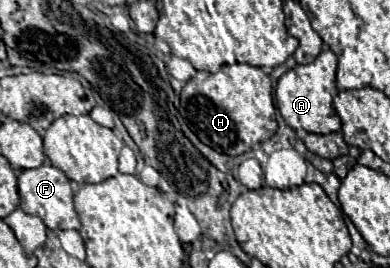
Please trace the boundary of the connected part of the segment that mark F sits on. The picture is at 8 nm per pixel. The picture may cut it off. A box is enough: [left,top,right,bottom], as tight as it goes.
[18,164,80,230]

